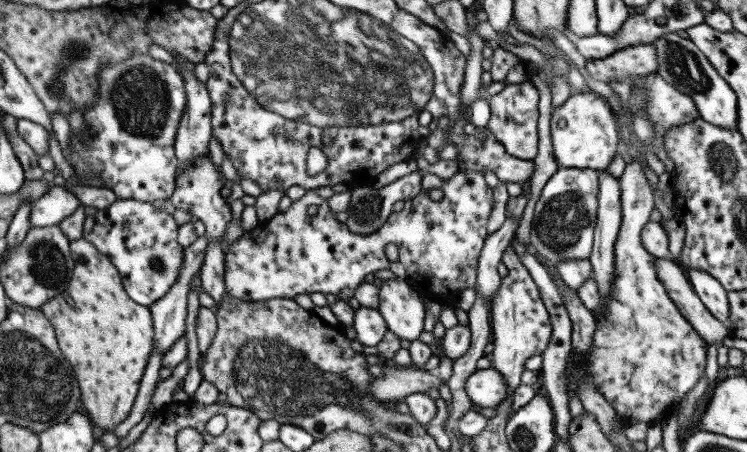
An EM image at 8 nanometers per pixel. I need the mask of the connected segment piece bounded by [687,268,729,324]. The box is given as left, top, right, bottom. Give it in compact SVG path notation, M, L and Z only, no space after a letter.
M690 268L687 277L692 284L694 293L705 304L705 307L720 321L728 324L729 302L728 292L720 285L716 278L708 275L703 270Z

